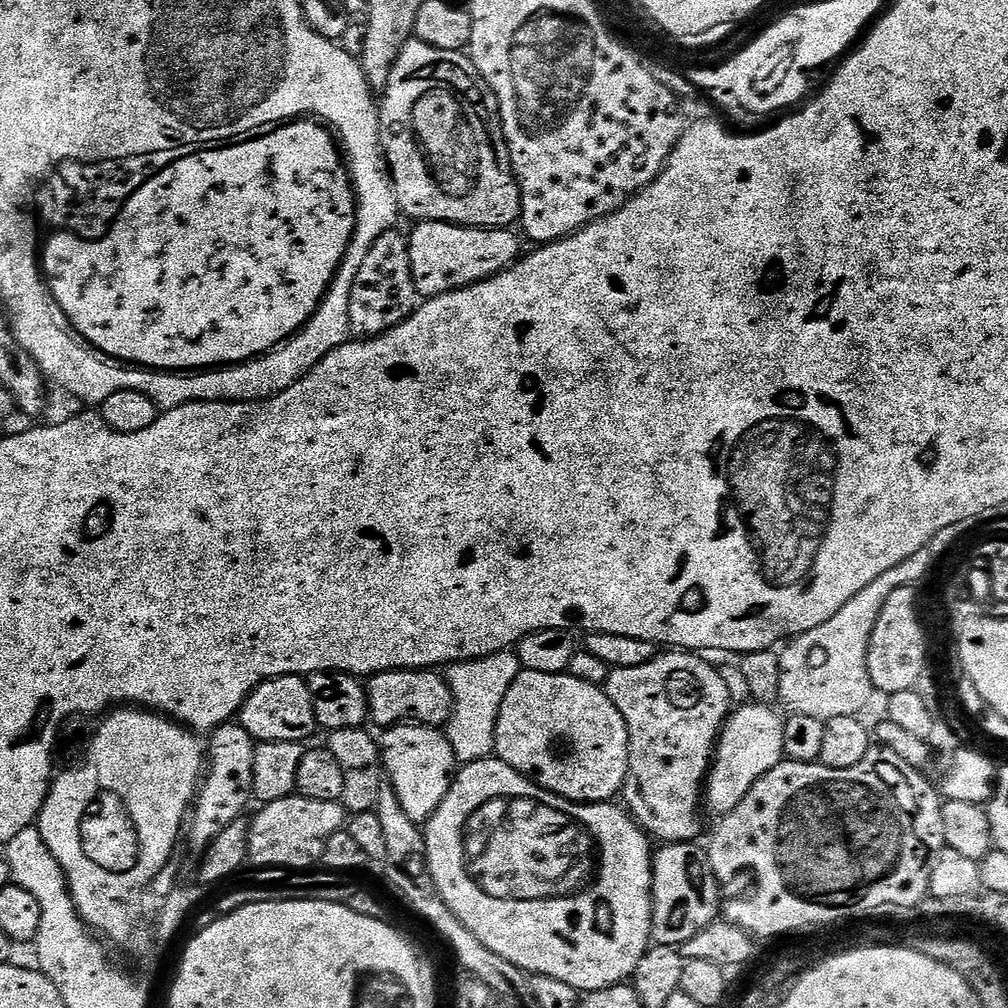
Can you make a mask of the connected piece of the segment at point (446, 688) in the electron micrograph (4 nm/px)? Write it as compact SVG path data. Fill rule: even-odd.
M399 670L396 672L379 672L366 684L368 690L368 714L371 723L377 724L380 730L392 727L393 724L415 722L433 726L447 725L452 717L452 691L447 679L436 670Z

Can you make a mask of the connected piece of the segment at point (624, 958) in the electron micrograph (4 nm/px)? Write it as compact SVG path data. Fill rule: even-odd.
M498 758L479 760L463 765L457 771L452 788L442 798L438 810L426 821L426 858L428 869L438 886L438 894L446 906L482 942L490 946L494 954L514 962L526 974L546 974L550 978L559 978L574 986L582 994L597 992L615 984L623 984L634 974L638 962L648 953L652 938L652 858L654 844L647 832L632 819L631 815L619 803L601 802L599 804L581 804L568 800L564 796L555 796L553 792L539 788L532 780L527 780L518 770L511 768Z

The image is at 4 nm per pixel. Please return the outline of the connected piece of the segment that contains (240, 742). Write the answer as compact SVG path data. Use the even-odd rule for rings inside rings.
M239 722L219 724L210 733L210 739L206 744L206 775L198 789L198 795L190 809L190 819L186 824L186 840L197 854L203 854L218 834L226 830L236 819L243 817L248 800L253 799L252 783L254 782L254 754L256 753L257 741L241 726Z

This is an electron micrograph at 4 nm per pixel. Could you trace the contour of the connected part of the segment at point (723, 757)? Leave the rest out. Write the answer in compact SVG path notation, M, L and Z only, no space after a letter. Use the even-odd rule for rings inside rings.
M749 702L739 705L724 723L706 781L706 808L713 812L713 817L719 818L734 810L734 806L750 794L750 786L754 786L762 774L770 774L770 770L785 759L784 720L776 710L766 704Z

